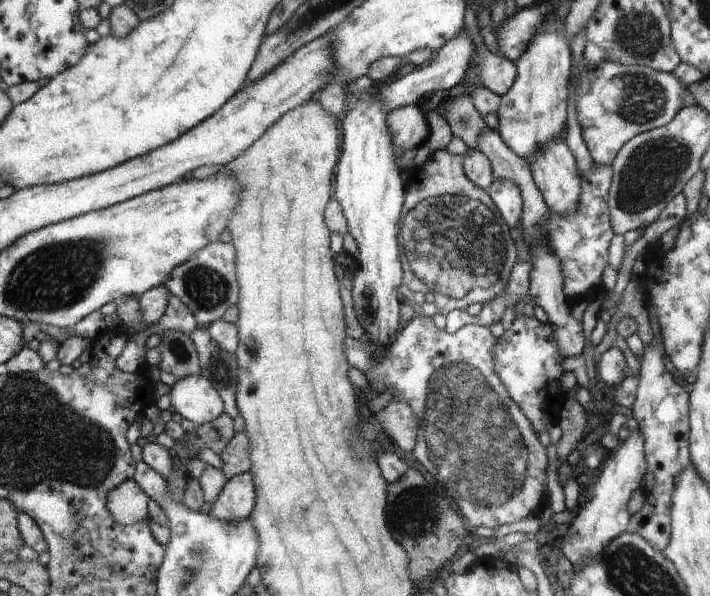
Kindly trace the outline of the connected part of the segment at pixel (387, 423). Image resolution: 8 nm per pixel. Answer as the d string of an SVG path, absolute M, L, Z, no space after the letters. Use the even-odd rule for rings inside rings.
M392 399L389 404L377 412L376 417L385 428L390 440L394 441L395 448L401 448L404 452L412 452L414 444L417 444L416 418L406 401Z

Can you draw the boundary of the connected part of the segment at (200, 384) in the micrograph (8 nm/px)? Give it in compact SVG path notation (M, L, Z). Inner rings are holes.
M201 374L196 376L187 376L180 379L171 388L171 406L172 411L177 411L182 418L187 418L193 422L196 427L212 422L224 413L224 405L217 390Z

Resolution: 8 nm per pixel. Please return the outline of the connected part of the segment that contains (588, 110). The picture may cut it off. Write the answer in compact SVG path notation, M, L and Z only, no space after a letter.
M603 60L600 64L597 64L596 68L590 68L590 66L586 66L586 62L584 63L585 71L582 71L575 80L576 118L578 119L578 124L580 124L582 138L590 151L593 162L599 167L610 167L612 166L613 160L616 158L618 151L631 138L634 138L637 134L643 133L644 131L651 131L652 129L667 125L674 118L674 116L678 114L678 110L680 110L680 106L682 106L682 96L684 96L684 92L686 92L686 86L684 86L684 84L676 78L673 72L658 72L650 67L647 67L646 65L623 65L617 63L616 61Z

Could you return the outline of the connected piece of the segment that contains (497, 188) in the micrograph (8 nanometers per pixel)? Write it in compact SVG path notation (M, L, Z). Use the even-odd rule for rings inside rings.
M508 179L493 180L486 189L510 228L518 226L523 213L523 200L518 186Z

